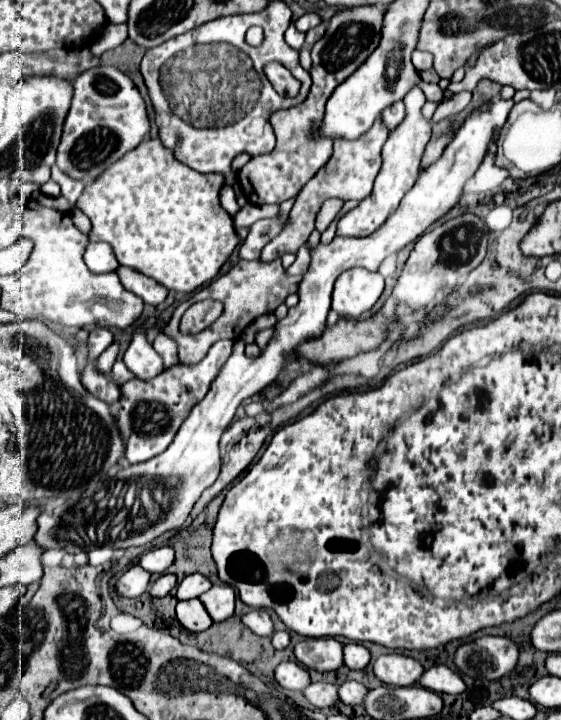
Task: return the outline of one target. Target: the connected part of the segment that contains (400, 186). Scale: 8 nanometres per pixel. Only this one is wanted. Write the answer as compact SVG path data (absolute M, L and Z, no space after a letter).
M412 86L410 92L404 96L406 118L388 134L388 140L382 148L382 170L374 182L371 194L338 220L340 236L370 236L386 222L386 218L398 208L402 198L414 186L420 174L420 158L432 132L432 124L422 116L422 106L426 101L420 86Z

